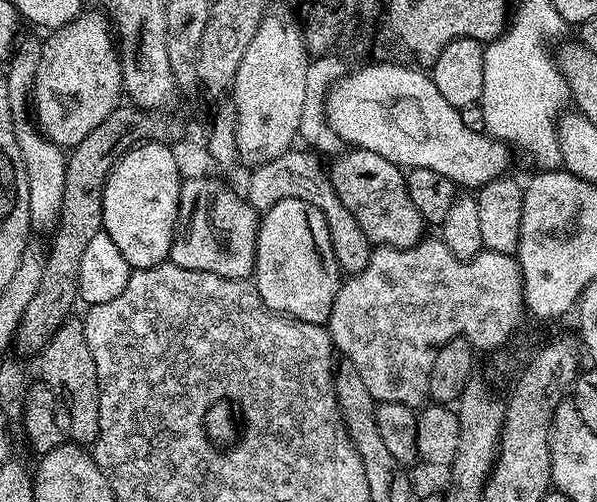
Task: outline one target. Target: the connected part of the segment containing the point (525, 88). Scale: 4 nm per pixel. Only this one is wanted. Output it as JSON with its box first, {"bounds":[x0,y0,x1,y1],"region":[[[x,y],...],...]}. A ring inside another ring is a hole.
{"bounds":[480,33,570,153],"region":[[[506,33],[484,48],[484,91],[480,104],[486,133],[505,141],[507,146],[519,145],[530,153],[557,146],[556,114],[570,97],[570,88],[547,49],[534,39],[520,39]]]}

